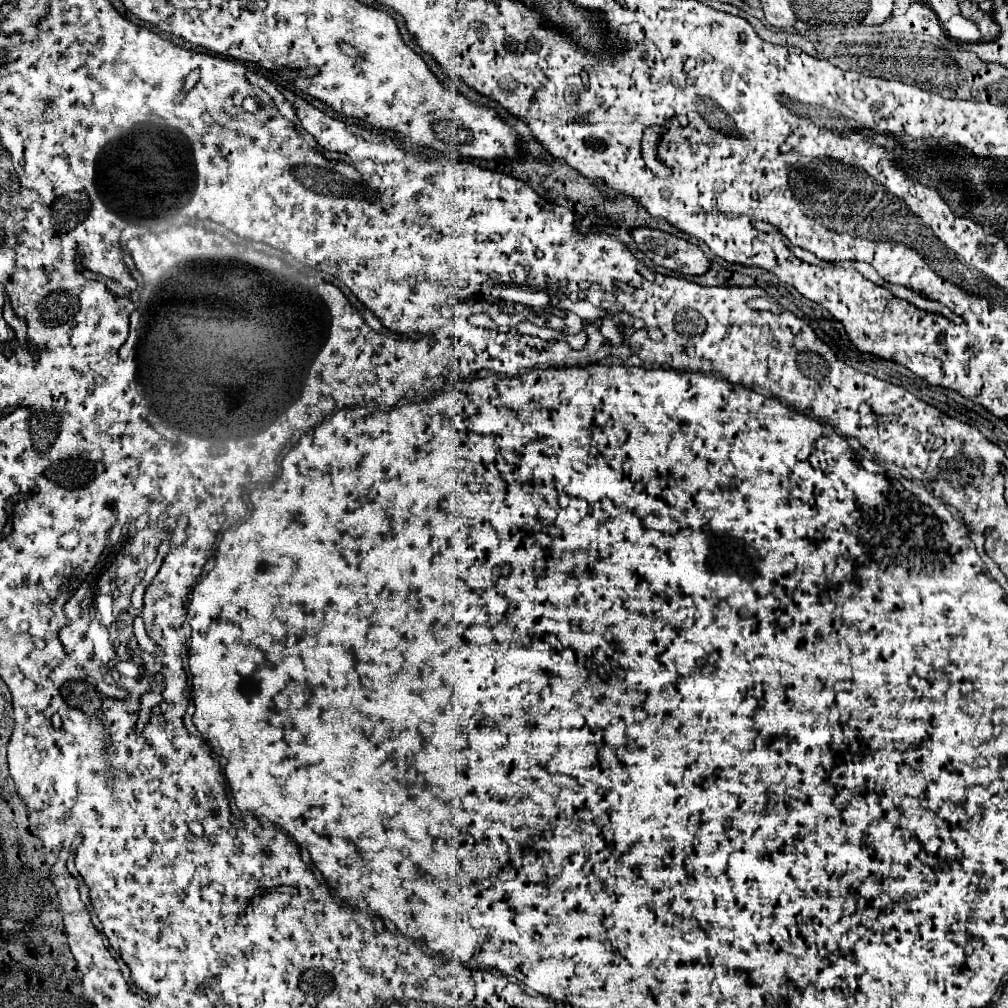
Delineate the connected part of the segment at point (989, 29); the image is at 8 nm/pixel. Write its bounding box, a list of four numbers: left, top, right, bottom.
[960,6,998,40]

